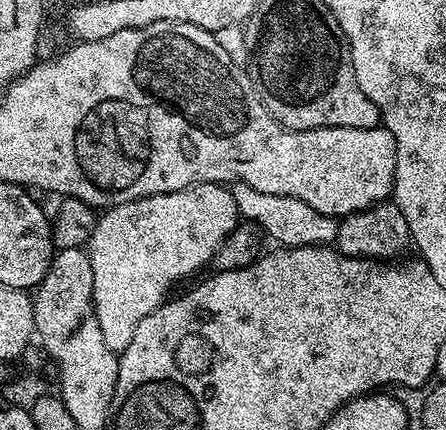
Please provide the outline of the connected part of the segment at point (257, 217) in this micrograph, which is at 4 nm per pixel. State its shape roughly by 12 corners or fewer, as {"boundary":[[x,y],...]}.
{"boundary":[[230,188],[238,214],[284,248],[332,244],[334,217],[294,196]]}

